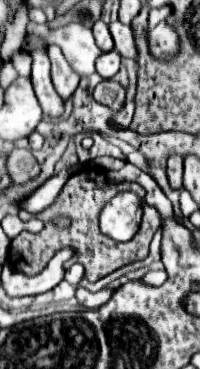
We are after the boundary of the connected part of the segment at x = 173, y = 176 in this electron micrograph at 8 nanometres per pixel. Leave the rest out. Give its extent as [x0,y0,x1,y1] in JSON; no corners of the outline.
[166,156,182,190]

